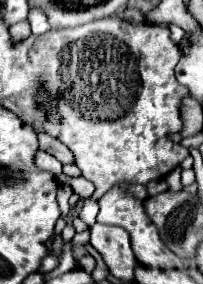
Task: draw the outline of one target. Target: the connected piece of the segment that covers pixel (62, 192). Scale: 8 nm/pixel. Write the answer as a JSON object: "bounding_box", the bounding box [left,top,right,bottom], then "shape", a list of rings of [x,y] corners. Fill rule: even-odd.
{"bounding_box":[56,186,72,216],"shape":[[[58,186],[58,188],[56,188],[56,198],[58,198],[58,204],[60,204],[62,216],[66,216],[68,210],[70,210],[70,204],[68,204],[70,194],[72,194],[72,190],[70,190],[68,186]]]}

